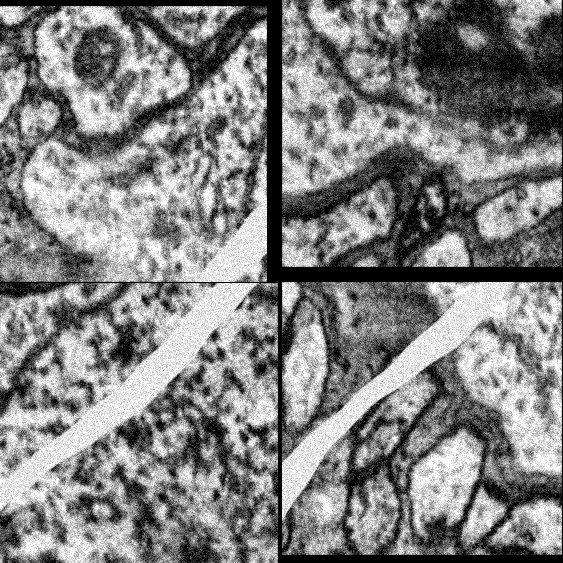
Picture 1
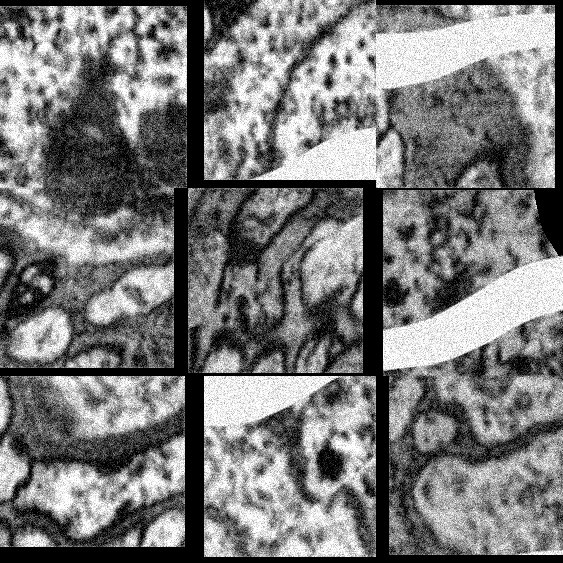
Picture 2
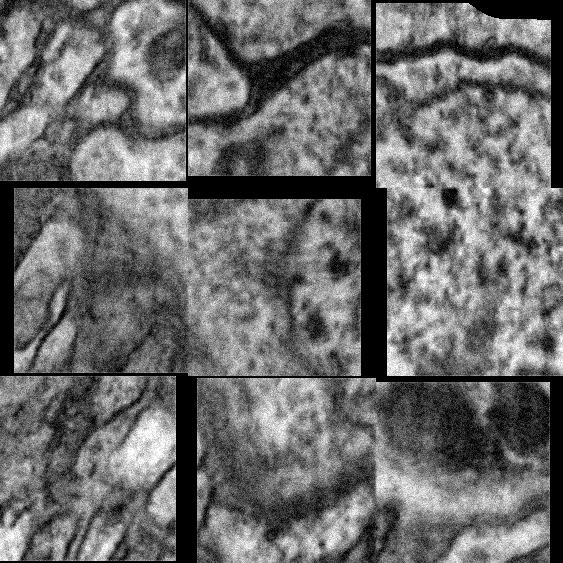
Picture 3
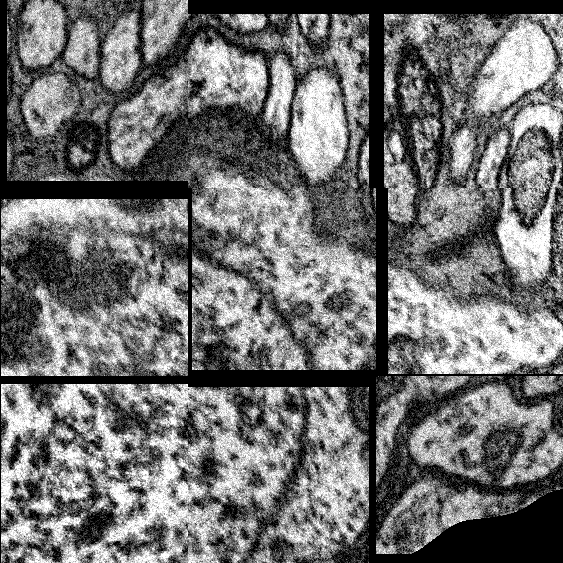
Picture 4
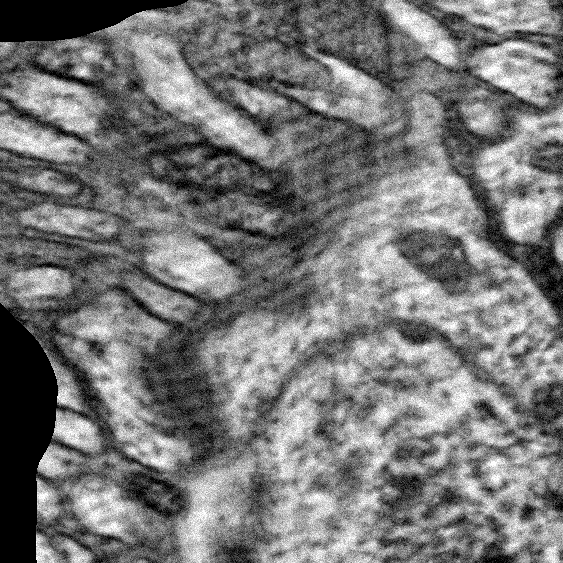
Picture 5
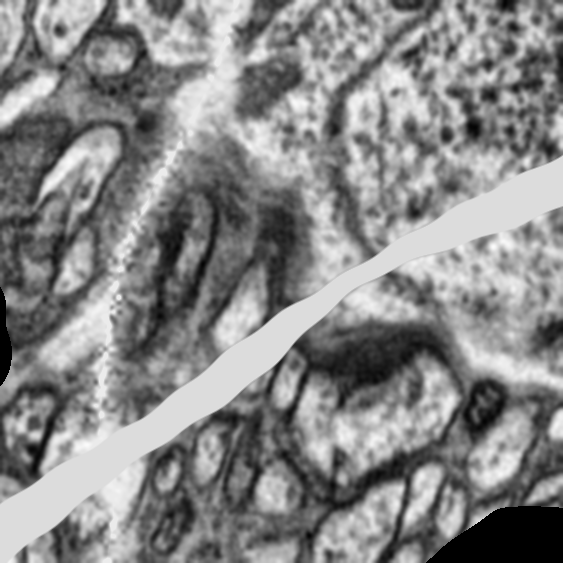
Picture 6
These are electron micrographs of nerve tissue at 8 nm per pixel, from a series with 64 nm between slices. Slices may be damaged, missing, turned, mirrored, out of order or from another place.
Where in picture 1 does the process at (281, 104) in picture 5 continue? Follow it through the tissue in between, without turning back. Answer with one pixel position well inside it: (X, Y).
(305, 360)

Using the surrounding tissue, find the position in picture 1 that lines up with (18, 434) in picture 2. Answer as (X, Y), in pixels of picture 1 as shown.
(499, 470)

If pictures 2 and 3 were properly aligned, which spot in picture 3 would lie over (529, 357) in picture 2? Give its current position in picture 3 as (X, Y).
(541, 239)

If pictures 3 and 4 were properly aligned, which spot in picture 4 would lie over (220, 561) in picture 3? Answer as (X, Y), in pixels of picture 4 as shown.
(233, 31)

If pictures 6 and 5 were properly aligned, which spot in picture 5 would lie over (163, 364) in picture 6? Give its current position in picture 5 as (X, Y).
(169, 199)

